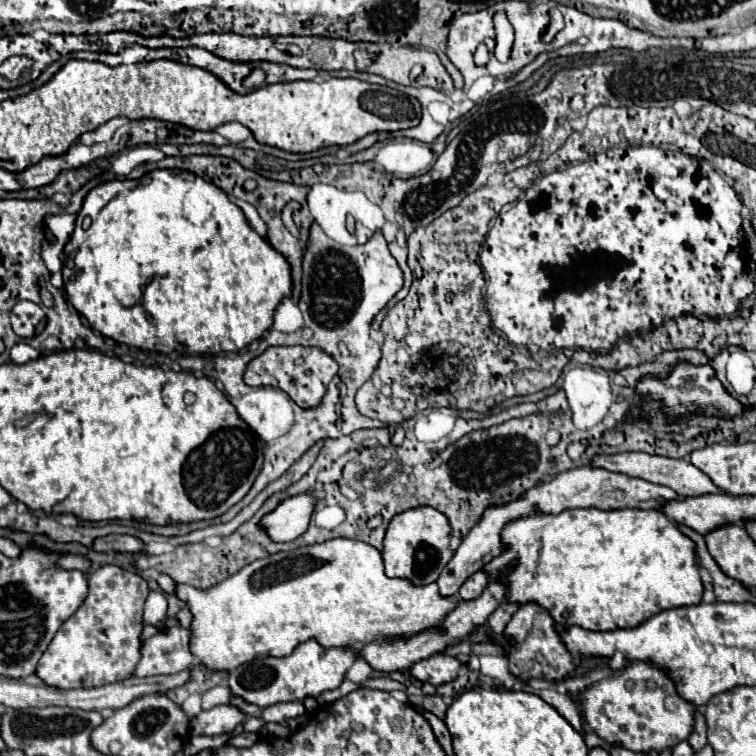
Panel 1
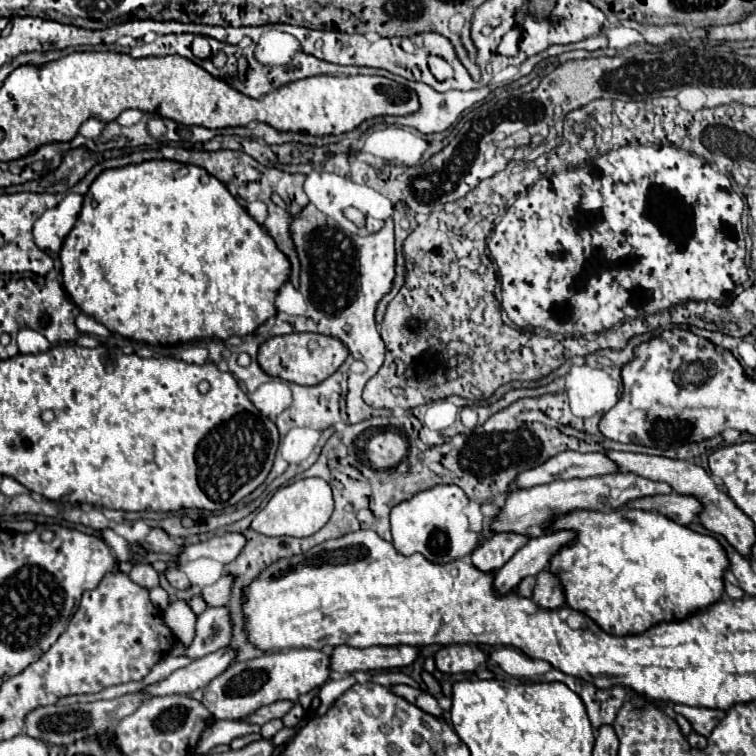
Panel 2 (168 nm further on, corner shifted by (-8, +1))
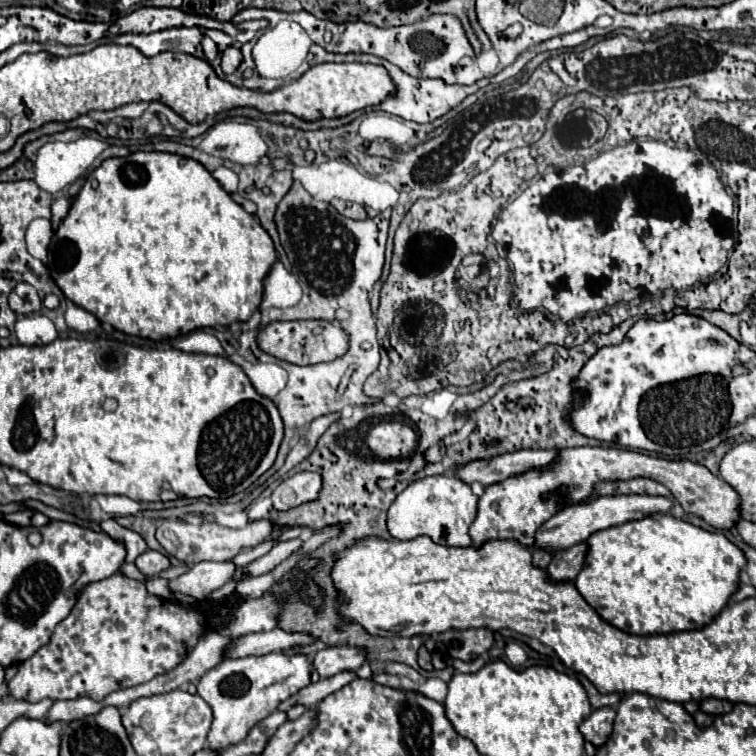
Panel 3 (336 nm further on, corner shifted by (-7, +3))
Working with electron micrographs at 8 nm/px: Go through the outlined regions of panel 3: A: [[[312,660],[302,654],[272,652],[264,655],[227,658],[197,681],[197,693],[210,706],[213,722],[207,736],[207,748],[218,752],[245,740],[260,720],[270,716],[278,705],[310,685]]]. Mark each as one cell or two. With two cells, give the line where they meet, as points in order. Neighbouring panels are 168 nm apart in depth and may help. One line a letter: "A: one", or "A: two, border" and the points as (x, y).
A: one

